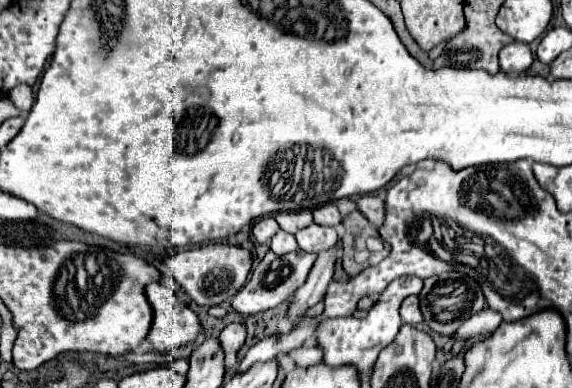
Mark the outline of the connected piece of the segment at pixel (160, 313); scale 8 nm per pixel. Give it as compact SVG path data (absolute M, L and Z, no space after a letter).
M150 283L144 293L154 313L148 333L152 353L164 355L174 347L184 347L192 341L198 341L202 335L202 323L198 315L188 305L180 303L168 287Z

